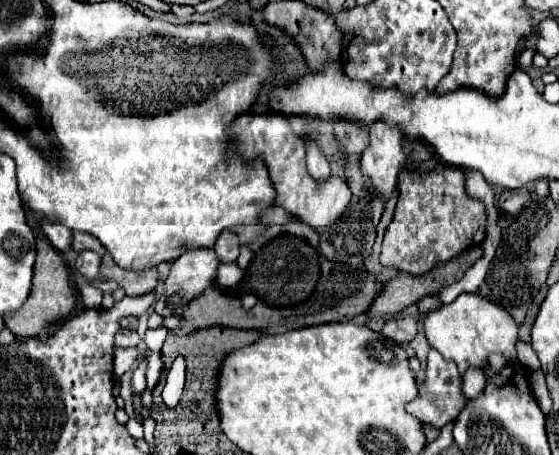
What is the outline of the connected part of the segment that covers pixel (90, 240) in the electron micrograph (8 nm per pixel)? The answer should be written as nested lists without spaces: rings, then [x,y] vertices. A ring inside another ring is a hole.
[[[78,231],[74,233],[74,245],[72,245],[72,249],[78,251],[78,253],[84,251],[84,249],[86,249],[86,251],[92,249],[94,253],[98,253],[98,255],[102,255],[102,257],[106,255],[106,249],[104,249],[92,235],[88,235],[88,233],[78,233]]]

